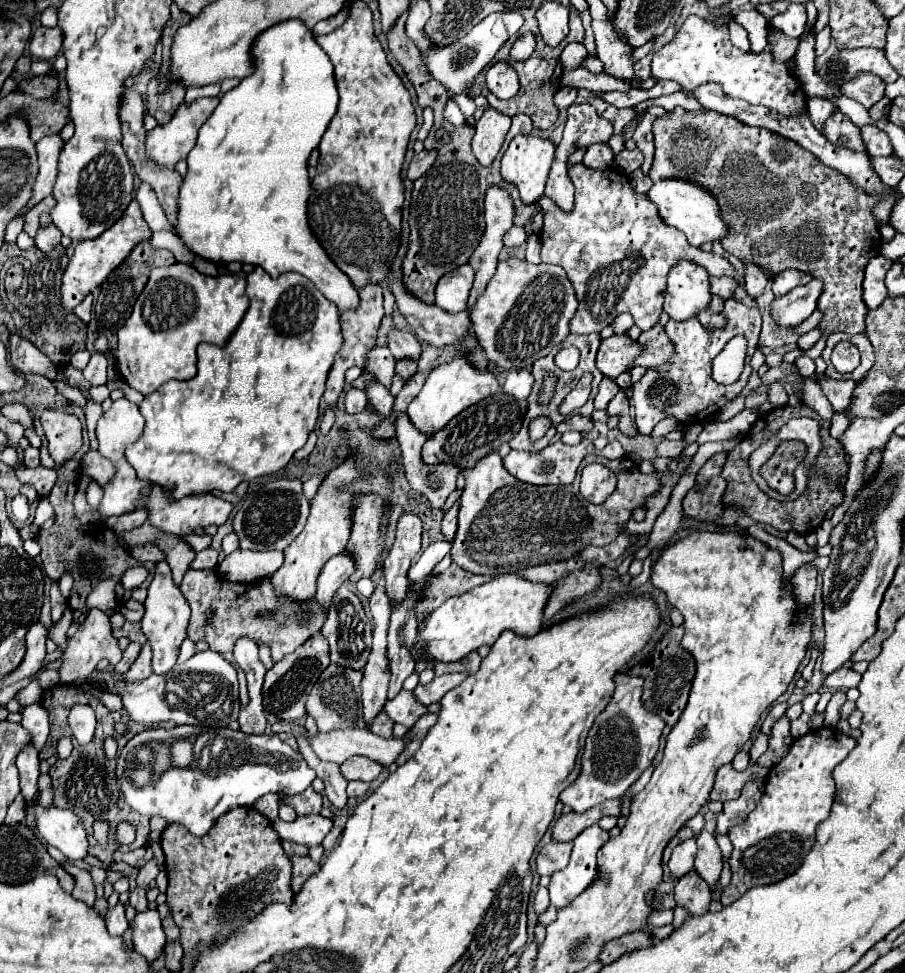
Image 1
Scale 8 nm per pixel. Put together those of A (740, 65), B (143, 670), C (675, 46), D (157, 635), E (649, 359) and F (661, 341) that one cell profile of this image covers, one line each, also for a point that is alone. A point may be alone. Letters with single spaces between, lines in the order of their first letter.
A C
B
D
E F

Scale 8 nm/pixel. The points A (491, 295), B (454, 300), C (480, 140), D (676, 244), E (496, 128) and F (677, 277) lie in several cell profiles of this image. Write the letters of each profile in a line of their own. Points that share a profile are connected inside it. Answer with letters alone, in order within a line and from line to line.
A
B
C E
D
F

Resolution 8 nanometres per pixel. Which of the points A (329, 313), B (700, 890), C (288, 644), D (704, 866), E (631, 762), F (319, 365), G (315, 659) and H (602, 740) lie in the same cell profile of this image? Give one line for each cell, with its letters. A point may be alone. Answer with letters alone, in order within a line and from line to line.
A F
B
C
D
E H
G

